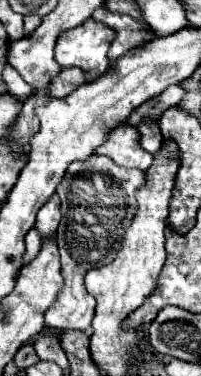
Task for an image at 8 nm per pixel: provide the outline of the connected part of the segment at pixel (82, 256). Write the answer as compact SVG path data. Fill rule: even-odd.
M90 155L86 161L80 161L78 165L70 167L66 171L66 175L62 177L62 181L58 185L58 195L62 199L62 221L58 225L58 247L60 247L60 259L62 259L64 287L58 295L58 301L44 313L44 319L46 319L48 327L54 327L54 329L82 329L82 331L86 331L90 327L92 317L94 317L94 297L84 287L84 275L90 269L108 265L114 259L114 255L118 253L118 247L122 247L124 233L130 227L130 223L134 219L134 213L136 213L136 207L138 207L136 191L144 185L146 185L144 171L118 167L112 159L100 157L100 155Z

